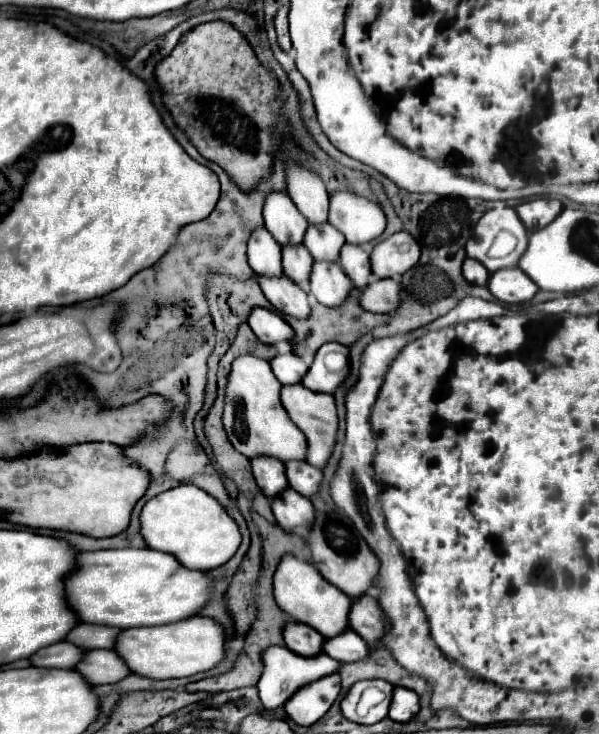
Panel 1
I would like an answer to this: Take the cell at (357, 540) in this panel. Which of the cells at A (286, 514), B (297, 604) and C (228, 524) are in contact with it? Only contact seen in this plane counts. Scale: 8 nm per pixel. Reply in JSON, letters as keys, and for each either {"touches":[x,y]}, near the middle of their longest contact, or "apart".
{"A":{"touches":[313,523]},"B":{"touches":[332,584]},"C":"apart"}

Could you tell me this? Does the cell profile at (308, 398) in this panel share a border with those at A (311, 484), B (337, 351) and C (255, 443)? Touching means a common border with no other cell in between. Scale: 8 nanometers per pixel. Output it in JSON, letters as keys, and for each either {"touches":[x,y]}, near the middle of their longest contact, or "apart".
{"A":{"touches":[314,466]},"B":{"touches":[315,391]},"C":{"touches":[294,422]}}

